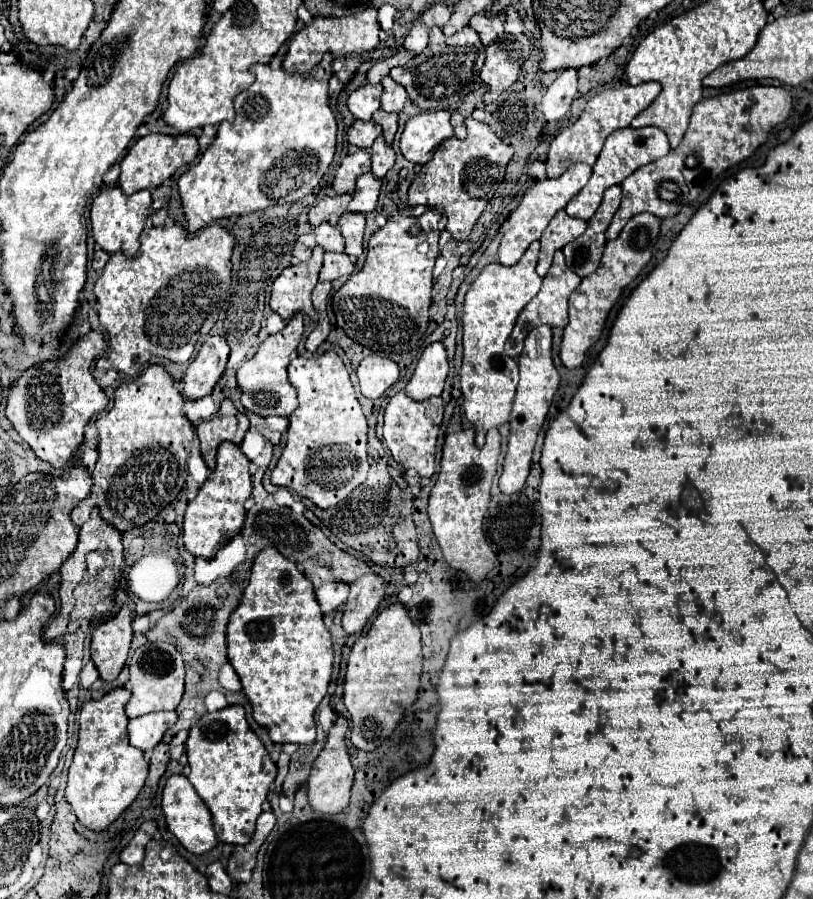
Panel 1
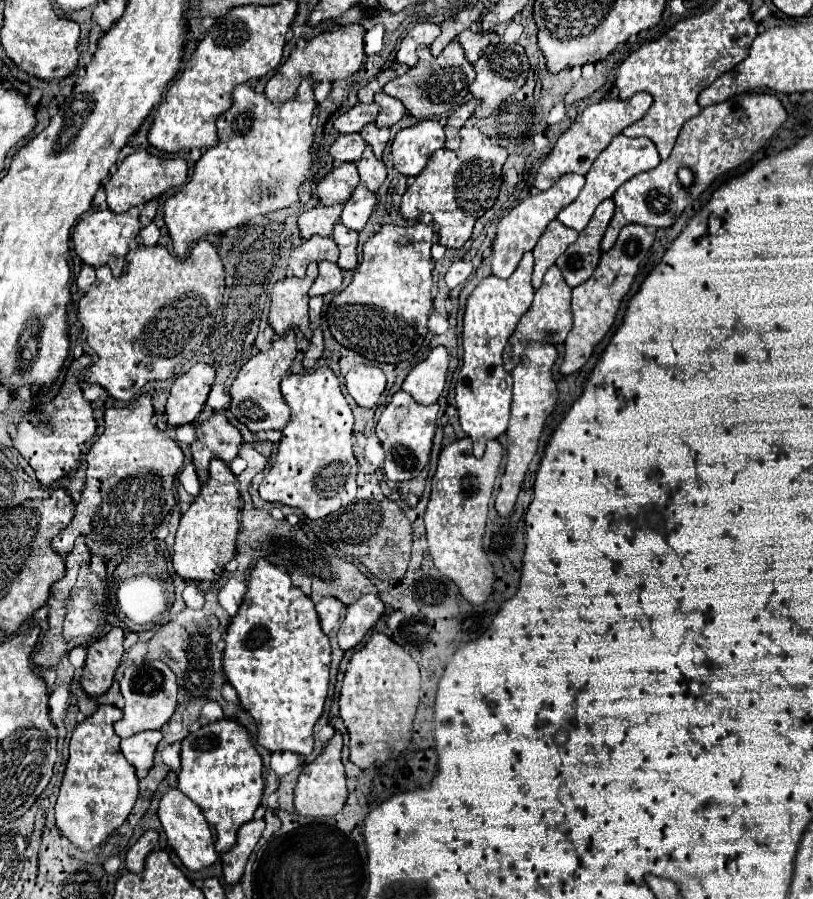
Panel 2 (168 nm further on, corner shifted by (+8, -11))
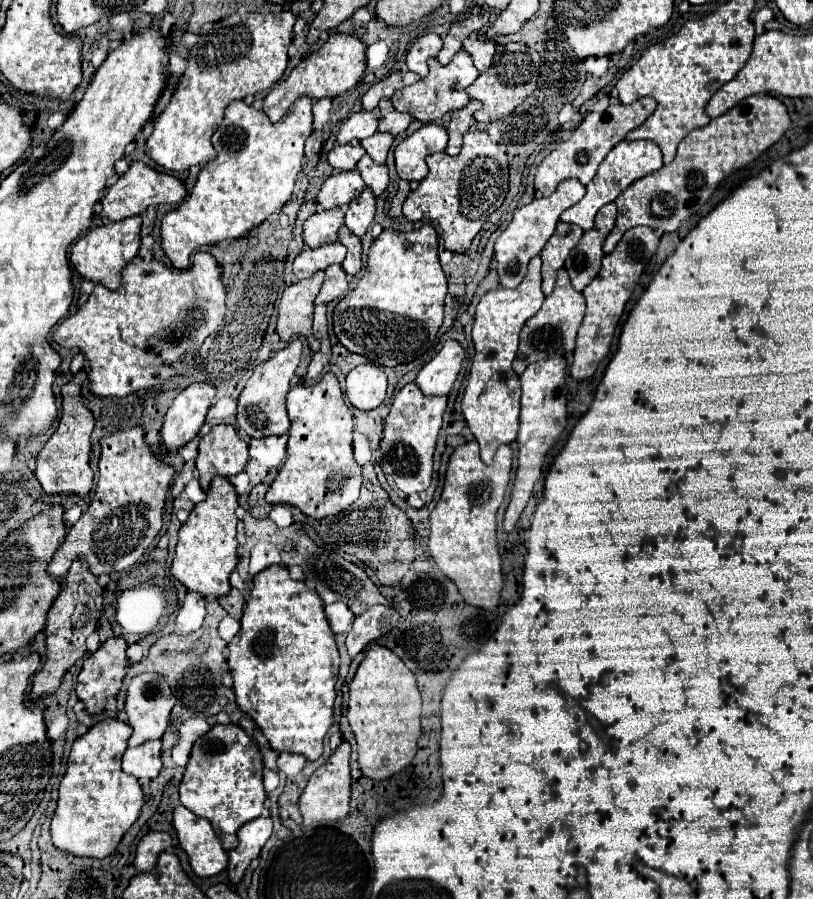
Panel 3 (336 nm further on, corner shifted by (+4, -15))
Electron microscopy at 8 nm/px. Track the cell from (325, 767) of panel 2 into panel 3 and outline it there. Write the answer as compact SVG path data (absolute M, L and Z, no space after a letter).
M341 742L341 746L329 756L329 760L313 772L309 778L301 798L299 798L299 808L303 816L303 824L311 824L317 820L341 820L349 814L349 790L351 790L351 774L349 774L349 752L351 746L349 742Z

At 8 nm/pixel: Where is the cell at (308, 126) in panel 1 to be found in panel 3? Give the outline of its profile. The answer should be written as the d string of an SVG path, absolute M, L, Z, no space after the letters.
M301 96L289 112L279 122L271 122L267 114L261 110L255 110L245 100L235 100L225 108L225 118L219 130L213 134L213 146L217 150L217 158L207 162L203 170L199 172L197 184L191 190L189 198L185 198L175 210L167 212L161 220L161 246L165 254L171 258L175 268L187 268L189 256L199 246L217 244L227 238L241 238L247 234L255 224L261 224L269 214L281 210L295 186L295 178L303 166L303 146L313 130L313 116L311 116L311 100L307 96Z

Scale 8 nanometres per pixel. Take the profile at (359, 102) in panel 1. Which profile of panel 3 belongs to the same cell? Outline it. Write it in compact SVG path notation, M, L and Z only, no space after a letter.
M361 110L357 114L351 114L339 134L337 134L337 142L339 144L347 144L351 140L363 140L367 136L373 136L377 132L377 124L379 124L379 110Z

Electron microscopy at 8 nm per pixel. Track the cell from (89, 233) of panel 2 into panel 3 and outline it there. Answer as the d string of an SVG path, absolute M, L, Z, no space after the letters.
M131 216L121 222L107 222L103 226L91 228L71 246L71 256L69 256L71 264L83 278L99 282L109 290L117 290L121 284L121 270L129 260L137 256L141 244L139 230L141 230L141 216Z

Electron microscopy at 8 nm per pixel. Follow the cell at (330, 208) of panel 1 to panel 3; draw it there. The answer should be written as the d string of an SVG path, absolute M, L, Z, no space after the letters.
M319 210L303 224L303 242L309 248L317 248L323 242L335 242L337 230L343 224L343 210Z

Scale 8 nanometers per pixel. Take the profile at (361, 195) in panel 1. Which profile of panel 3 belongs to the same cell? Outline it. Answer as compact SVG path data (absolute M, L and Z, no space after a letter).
M369 188L363 190L359 198L355 198L345 210L345 226L359 238L365 236L375 218L375 196Z

